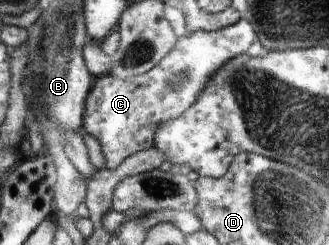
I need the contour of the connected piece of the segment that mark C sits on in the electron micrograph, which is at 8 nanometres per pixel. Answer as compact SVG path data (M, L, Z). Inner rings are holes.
M242 18L236 24L217 31L197 30L194 34L177 37L174 48L154 68L144 74L124 78L124 80L114 78L114 75L110 74L95 78L88 99L85 131L100 142L102 154L104 154L104 167L111 171L116 170L131 154L154 147L158 126L164 122L173 121L189 109L204 92L212 78L216 76L217 71L228 61L246 52L256 36L254 26L246 18Z

